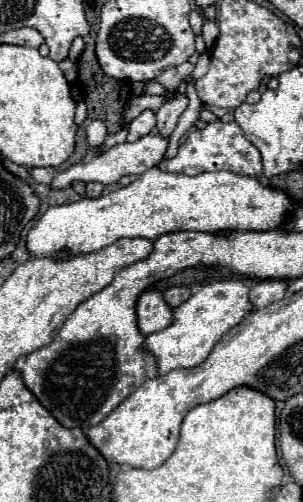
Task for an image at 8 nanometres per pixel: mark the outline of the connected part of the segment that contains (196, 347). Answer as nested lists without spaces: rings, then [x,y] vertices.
[[[221,279],[203,285],[185,303],[173,309],[171,325],[165,327],[163,331],[147,335],[143,341],[143,351],[151,353],[157,359],[159,375],[167,375],[169,371],[181,367],[201,365],[215,347],[215,343],[251,311],[247,295],[249,287],[241,279]]]

